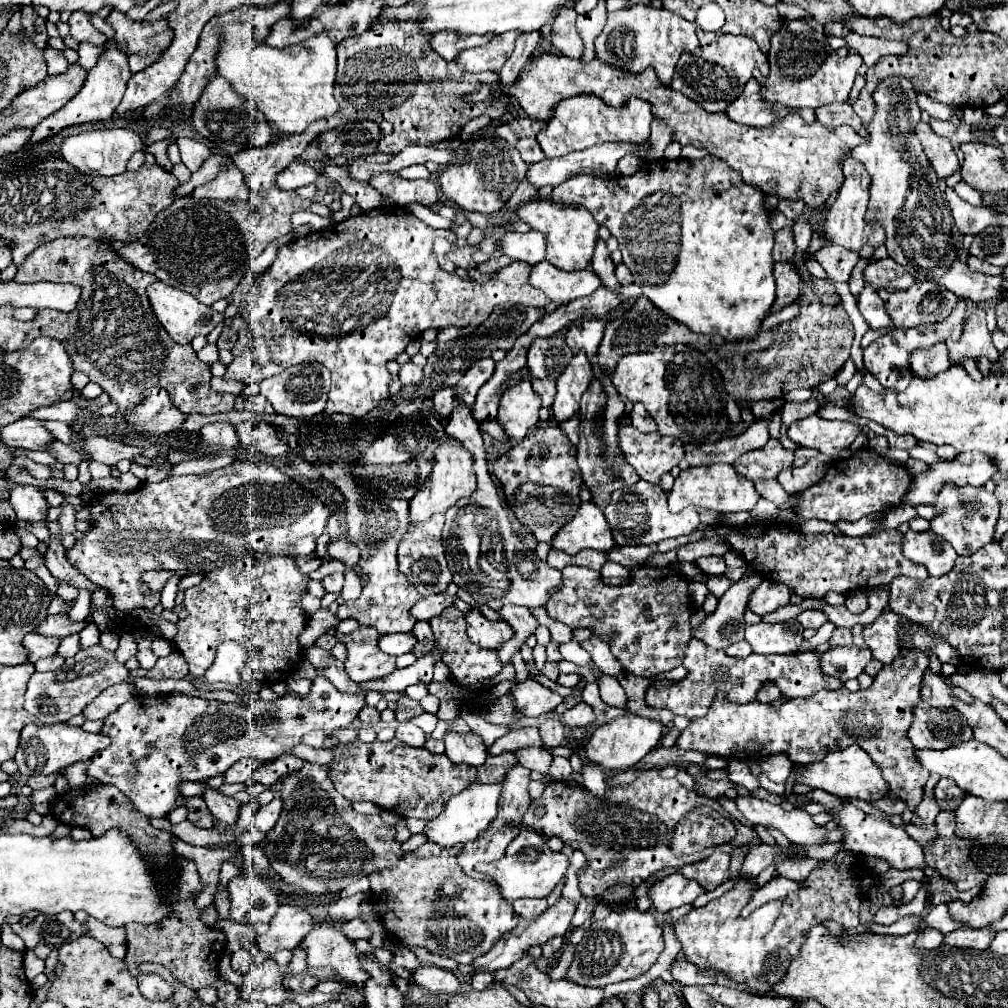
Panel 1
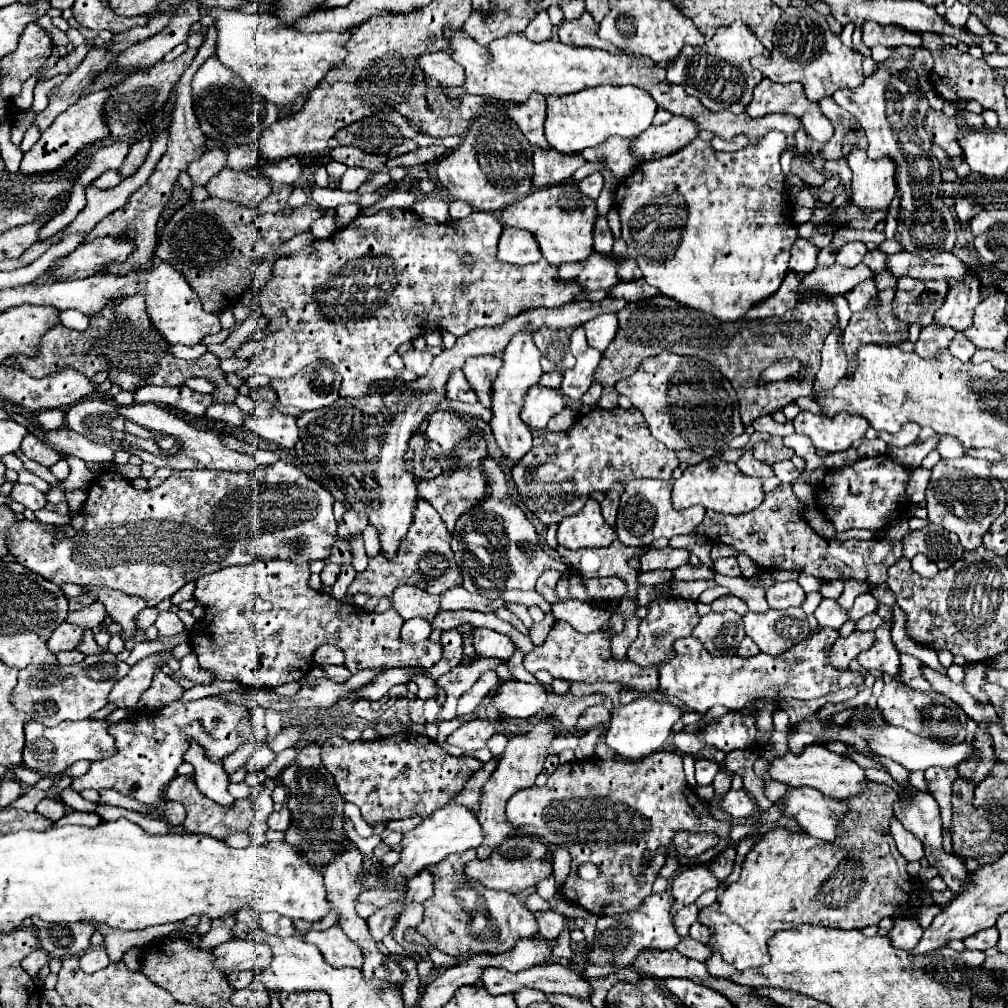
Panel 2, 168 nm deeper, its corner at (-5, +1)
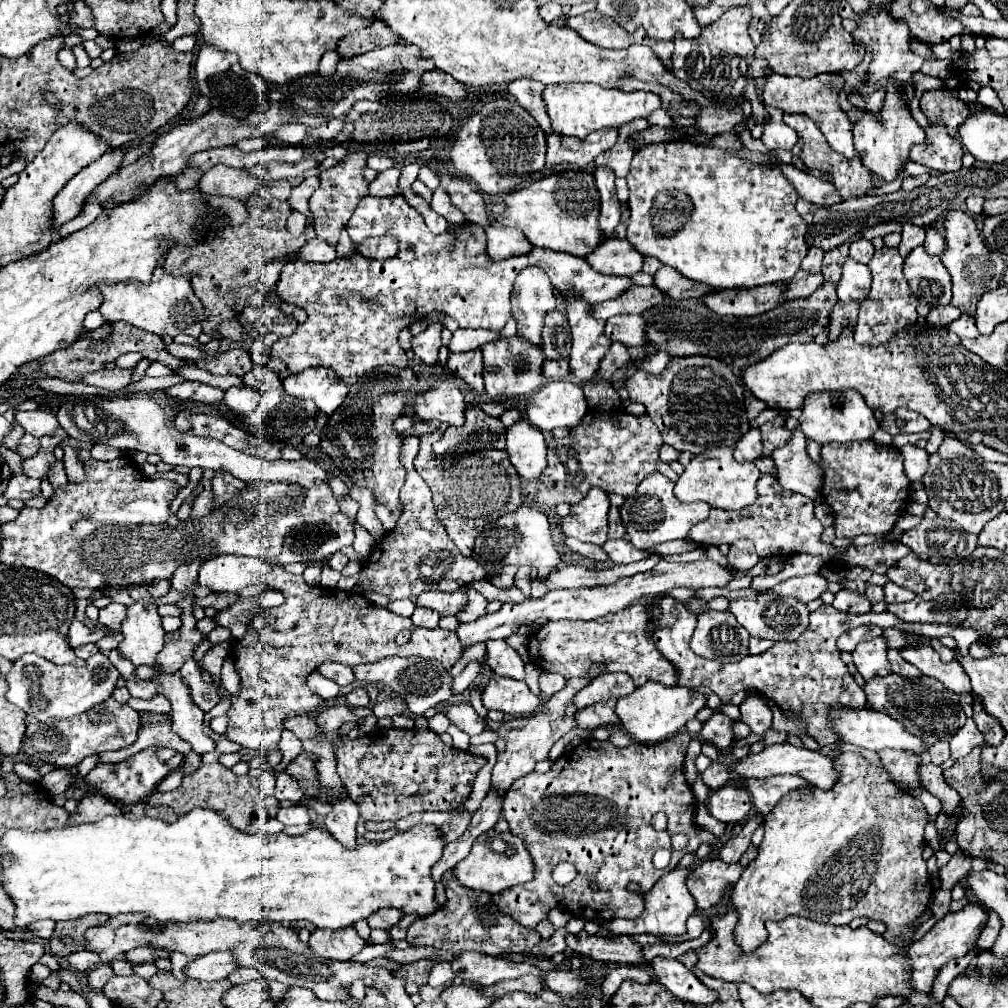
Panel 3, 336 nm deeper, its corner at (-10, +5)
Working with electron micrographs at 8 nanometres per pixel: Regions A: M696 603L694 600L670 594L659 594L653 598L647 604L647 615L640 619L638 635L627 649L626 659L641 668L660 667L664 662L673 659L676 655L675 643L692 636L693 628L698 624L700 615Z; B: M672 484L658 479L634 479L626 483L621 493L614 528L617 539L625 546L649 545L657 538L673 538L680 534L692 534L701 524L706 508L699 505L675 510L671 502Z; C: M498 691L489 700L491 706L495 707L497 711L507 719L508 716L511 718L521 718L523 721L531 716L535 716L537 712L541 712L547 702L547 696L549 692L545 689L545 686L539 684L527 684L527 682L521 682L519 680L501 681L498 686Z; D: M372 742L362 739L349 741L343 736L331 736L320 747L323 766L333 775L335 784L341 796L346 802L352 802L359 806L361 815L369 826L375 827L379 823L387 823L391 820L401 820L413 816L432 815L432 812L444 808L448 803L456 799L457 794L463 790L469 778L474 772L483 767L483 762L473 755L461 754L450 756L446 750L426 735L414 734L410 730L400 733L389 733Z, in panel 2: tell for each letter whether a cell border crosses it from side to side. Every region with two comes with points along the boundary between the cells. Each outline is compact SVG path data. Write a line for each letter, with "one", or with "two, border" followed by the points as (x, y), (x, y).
A: one
B: one
C: one
D: one

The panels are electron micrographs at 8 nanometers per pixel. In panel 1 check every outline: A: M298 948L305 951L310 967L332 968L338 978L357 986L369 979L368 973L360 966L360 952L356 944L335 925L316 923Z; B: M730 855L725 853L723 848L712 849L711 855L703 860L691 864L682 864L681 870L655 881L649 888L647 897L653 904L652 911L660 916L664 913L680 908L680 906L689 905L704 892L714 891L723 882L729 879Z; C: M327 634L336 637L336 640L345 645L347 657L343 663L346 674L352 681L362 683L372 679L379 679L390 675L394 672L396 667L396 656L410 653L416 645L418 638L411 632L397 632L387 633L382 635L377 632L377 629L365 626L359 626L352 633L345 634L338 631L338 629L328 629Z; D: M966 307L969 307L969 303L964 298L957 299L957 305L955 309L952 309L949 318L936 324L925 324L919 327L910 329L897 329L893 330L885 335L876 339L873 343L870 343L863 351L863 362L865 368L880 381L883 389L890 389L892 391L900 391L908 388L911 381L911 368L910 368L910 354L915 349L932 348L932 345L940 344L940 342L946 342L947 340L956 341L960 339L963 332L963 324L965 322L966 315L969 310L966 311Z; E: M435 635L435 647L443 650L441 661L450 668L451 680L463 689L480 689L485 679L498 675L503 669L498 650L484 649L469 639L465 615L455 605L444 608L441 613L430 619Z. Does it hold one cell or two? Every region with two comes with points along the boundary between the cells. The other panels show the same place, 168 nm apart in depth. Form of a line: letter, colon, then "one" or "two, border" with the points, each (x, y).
A: one
B: two, border (681, 870), (684, 875), (695, 880), (705, 891)
C: two, border (382, 635), (379, 638), (378, 646), (384, 652), (394, 657)
D: one
E: one

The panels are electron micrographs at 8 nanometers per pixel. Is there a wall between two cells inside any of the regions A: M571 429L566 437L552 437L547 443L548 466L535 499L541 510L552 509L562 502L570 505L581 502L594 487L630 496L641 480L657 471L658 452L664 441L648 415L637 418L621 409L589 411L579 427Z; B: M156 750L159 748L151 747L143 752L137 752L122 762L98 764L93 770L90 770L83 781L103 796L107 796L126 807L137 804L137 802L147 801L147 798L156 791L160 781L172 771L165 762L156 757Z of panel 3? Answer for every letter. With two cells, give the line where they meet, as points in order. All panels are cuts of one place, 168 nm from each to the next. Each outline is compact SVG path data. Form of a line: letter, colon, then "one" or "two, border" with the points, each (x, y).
A: one
B: one

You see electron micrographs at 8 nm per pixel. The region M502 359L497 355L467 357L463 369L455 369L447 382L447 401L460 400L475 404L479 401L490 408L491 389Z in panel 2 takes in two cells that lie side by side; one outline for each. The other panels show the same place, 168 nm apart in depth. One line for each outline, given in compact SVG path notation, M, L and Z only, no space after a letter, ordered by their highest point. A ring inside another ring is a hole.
M482 355L467 357L463 366L462 371L467 383L485 408L490 408L492 384L501 365L502 359L497 355Z
M455 369L453 373L451 373L451 377L447 382L445 400L460 400L465 403L468 402L468 404L478 402L477 395L472 392L472 388L470 388L469 383L467 383L462 369Z

